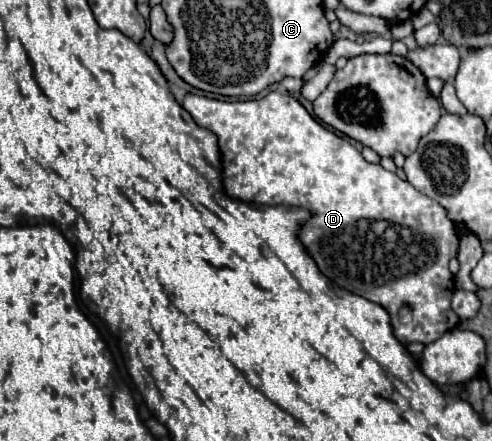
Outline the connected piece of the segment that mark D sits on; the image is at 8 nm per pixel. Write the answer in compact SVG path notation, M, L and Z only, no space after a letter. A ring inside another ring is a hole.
M269 92L265 98L247 102L221 102L207 96L187 94L183 108L193 114L193 120L201 128L217 134L219 148L223 152L225 192L231 198L249 204L311 208L313 218L303 226L301 242L317 262L319 270L337 286L381 304L391 314L395 334L403 344L431 344L449 328L459 324L457 314L451 310L455 284L453 274L449 272L449 260L457 256L459 250L459 236L455 222L449 220L447 210L439 202L417 192L395 172L367 162L353 144L319 124L311 114L307 114L305 106L289 94ZM401 306L411 310L411 324L399 322L397 310Z

